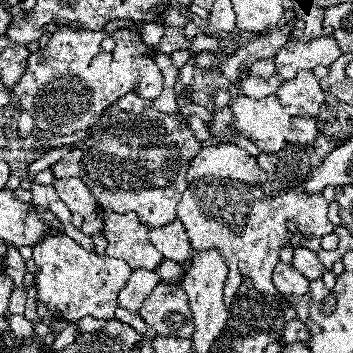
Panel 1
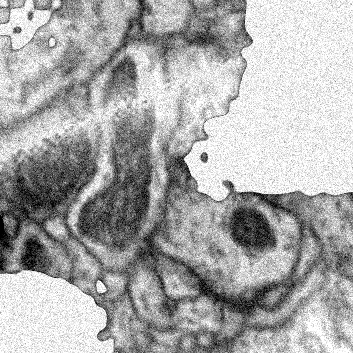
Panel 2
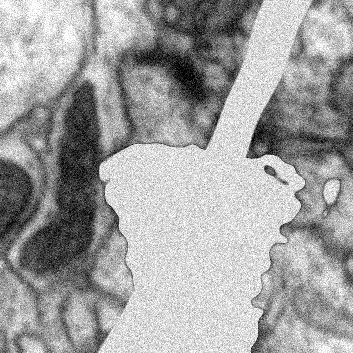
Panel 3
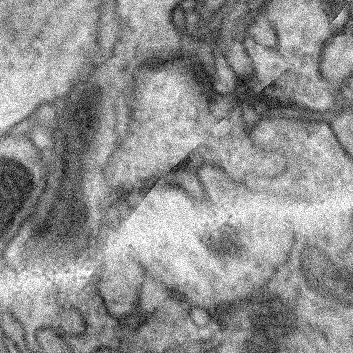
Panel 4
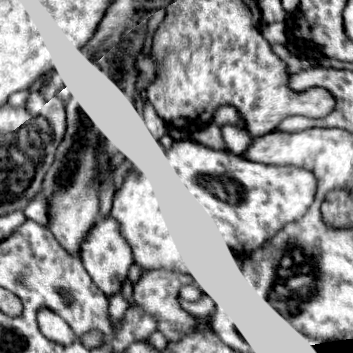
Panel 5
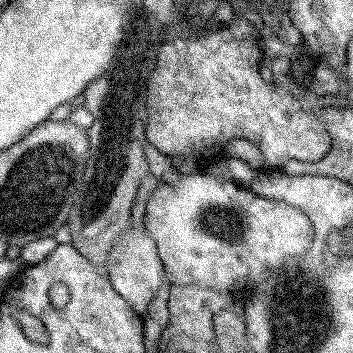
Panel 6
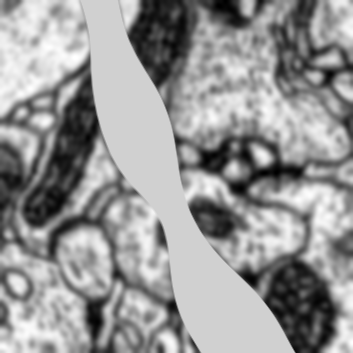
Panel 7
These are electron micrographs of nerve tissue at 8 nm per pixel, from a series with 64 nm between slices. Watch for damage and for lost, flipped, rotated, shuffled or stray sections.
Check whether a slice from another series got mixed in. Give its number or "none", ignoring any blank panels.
1

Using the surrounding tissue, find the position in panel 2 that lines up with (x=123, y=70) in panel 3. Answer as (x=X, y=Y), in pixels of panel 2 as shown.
(x=170, y=49)

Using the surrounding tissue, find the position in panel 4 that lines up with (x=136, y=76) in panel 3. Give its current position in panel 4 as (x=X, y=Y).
(x=152, y=82)

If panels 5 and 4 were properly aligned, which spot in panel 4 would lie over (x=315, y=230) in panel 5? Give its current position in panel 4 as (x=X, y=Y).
(x=296, y=278)

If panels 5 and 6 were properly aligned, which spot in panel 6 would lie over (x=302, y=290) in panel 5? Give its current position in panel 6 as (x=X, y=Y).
(x=303, y=335)

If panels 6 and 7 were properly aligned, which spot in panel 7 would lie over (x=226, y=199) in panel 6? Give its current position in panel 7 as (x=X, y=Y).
(x=218, y=201)

